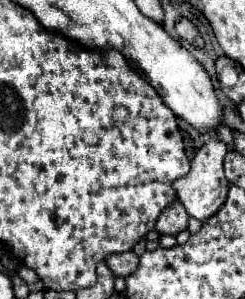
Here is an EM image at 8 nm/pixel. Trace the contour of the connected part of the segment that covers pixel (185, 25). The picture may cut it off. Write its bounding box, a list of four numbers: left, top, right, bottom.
[176,18,204,50]

